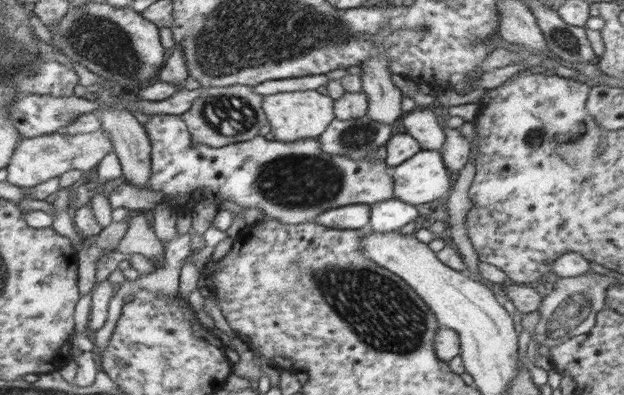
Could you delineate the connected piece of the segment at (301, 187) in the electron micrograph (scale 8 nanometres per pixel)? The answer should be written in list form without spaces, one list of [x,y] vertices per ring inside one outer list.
[[[156,114],[149,116],[145,126],[148,137],[152,141],[152,177],[147,185],[148,192],[163,194],[165,202],[176,197],[190,195],[191,200],[202,196],[210,197],[215,203],[232,201],[243,209],[258,207],[264,211],[267,220],[278,219],[284,223],[296,224],[316,220],[318,213],[332,208],[352,204],[368,204],[370,206],[382,200],[391,200],[393,194],[392,168],[384,160],[371,160],[364,156],[360,160],[352,160],[348,156],[336,156],[322,150],[319,138],[296,140],[296,142],[280,142],[267,140],[258,135],[241,143],[228,144],[222,148],[212,148],[206,144],[192,141],[186,124],[181,116]]]

